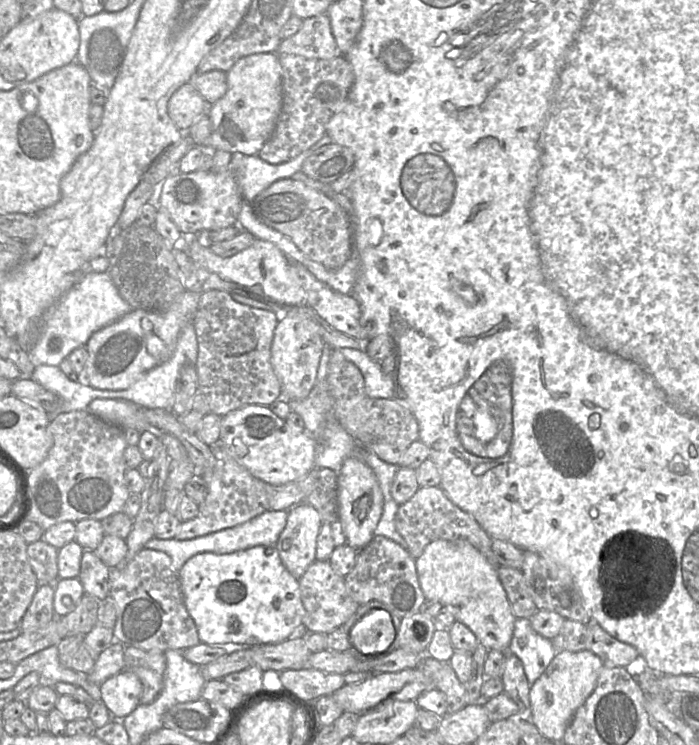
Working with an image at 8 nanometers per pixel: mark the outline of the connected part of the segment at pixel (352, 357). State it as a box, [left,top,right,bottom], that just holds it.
[339,348,395,399]

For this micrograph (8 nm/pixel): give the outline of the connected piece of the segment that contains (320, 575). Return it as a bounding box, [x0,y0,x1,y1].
[299,560,360,634]

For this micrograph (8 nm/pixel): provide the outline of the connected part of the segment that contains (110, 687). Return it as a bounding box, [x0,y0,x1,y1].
[100,670,142,720]

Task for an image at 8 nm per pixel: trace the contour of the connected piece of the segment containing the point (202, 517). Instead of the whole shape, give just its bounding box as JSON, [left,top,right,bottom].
[173,441,268,540]

